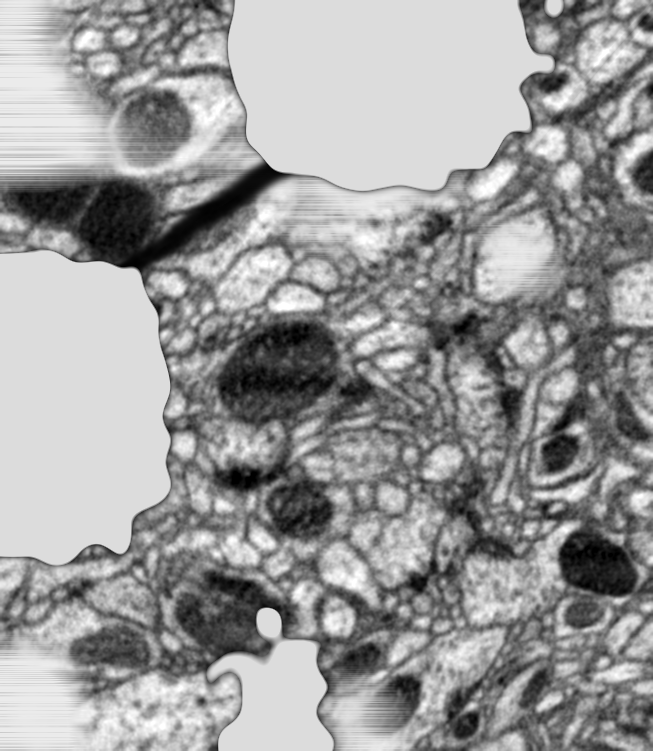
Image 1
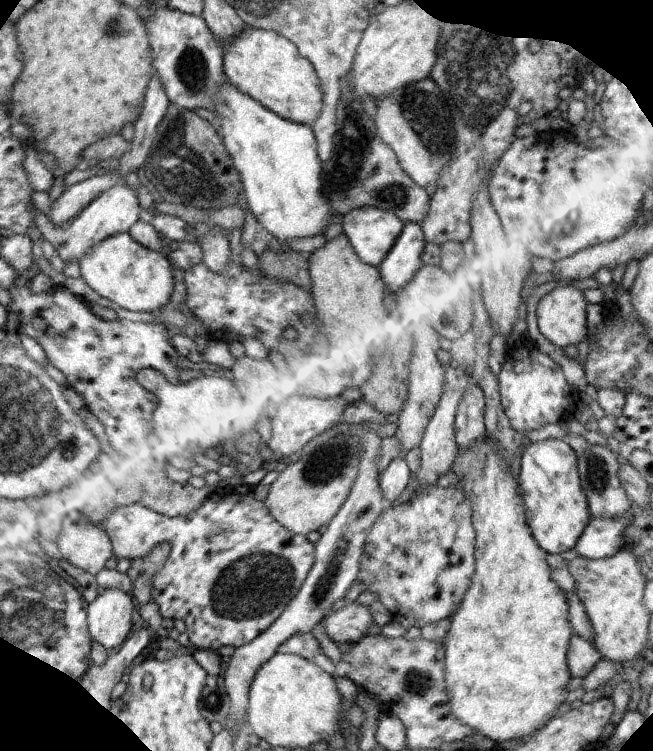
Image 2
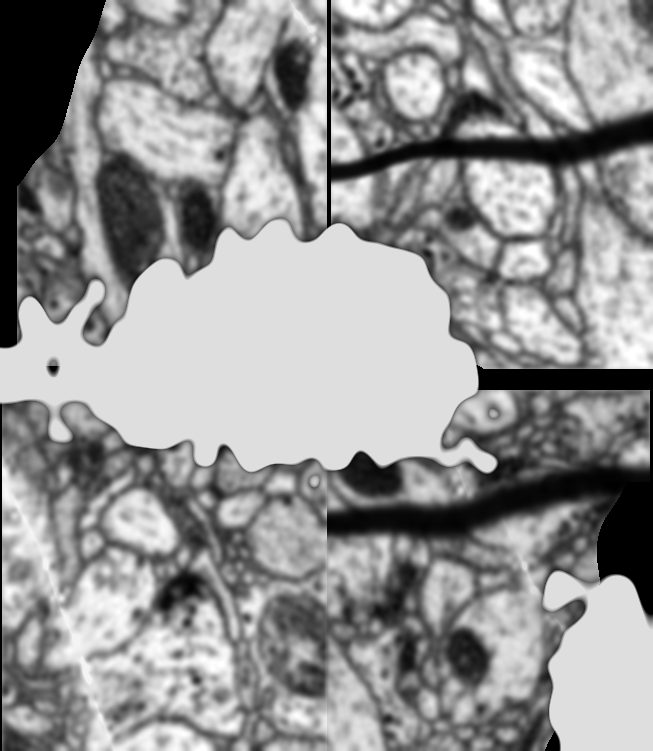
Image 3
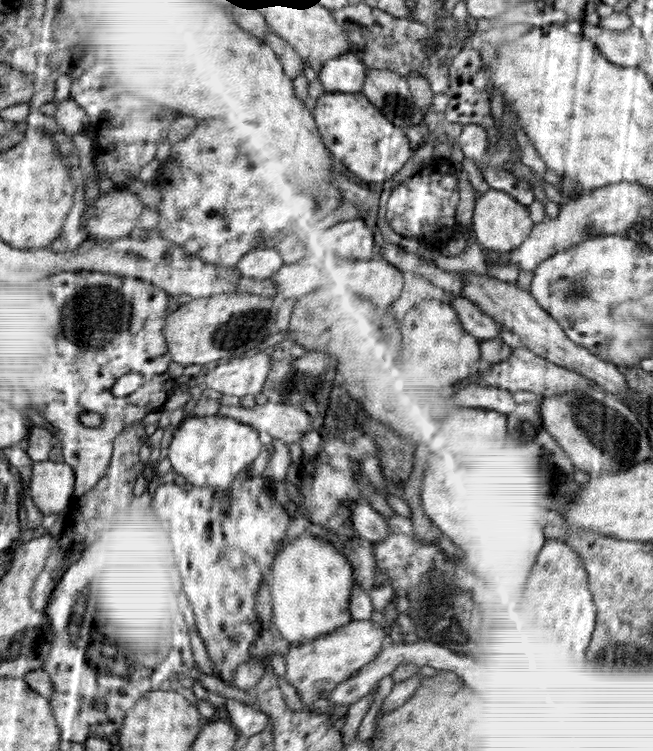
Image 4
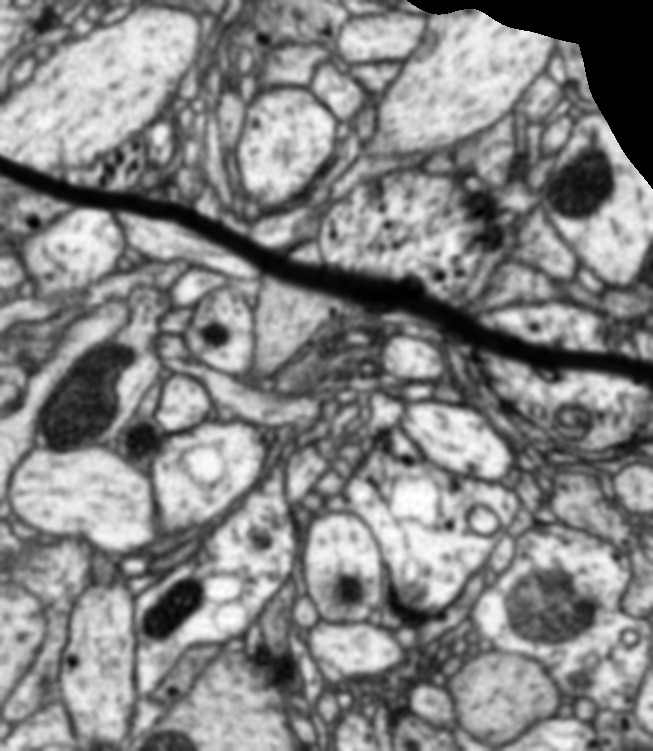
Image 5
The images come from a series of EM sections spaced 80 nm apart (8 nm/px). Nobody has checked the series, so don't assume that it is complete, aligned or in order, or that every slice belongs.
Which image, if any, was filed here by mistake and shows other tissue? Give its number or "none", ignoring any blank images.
1

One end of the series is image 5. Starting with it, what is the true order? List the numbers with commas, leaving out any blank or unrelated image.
5, 3, 4, 2

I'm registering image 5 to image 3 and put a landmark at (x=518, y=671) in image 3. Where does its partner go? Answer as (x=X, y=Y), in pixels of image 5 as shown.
(x=639, y=191)

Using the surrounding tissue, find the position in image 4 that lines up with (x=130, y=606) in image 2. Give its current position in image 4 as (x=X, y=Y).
(x=23, y=413)

